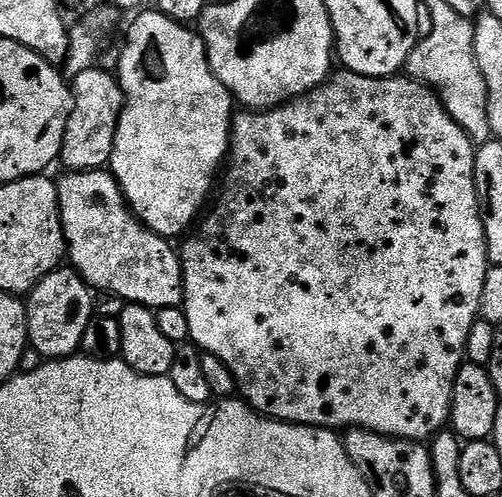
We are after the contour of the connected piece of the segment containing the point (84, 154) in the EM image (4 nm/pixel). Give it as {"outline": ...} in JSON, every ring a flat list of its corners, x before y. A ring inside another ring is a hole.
{"outline":[[95,67,84,71,79,77,72,81,72,104,68,123,64,131,62,140,61,164,66,164,67,170,75,173,87,173,93,169,105,170,112,159,112,151,116,143,116,131,118,130,118,120,122,114,122,107,126,103,126,97,122,93,122,84,118,82,117,76,113,72,105,73,102,67]]}

